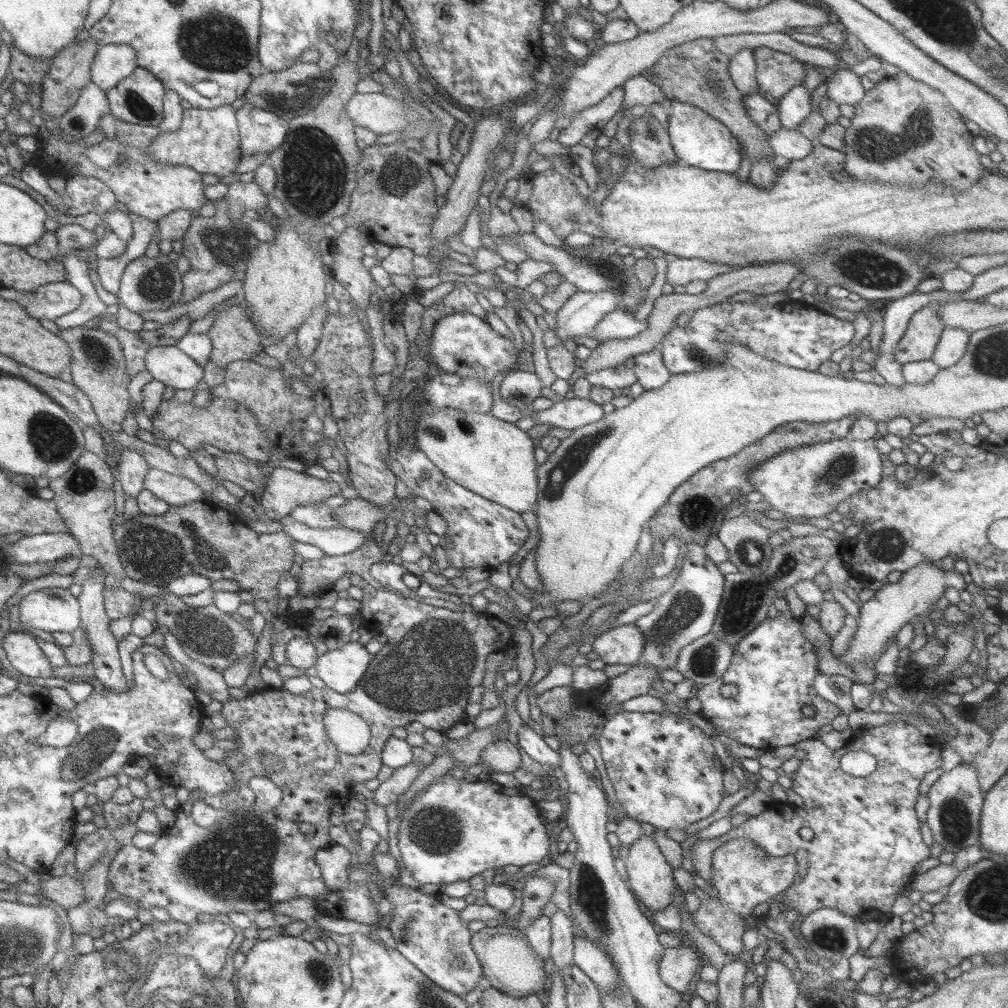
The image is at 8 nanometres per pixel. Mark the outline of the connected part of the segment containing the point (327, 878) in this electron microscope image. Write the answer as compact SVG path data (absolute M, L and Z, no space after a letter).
M336 844L316 852L314 860L321 868L321 875L328 890L338 890L349 880L351 858L349 848Z

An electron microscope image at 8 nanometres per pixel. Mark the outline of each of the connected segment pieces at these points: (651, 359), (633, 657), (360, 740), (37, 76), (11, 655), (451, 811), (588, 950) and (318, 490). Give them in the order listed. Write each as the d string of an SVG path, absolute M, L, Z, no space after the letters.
M660 345L646 354L635 356L634 374L645 390L662 388L670 379L671 373L665 368L661 356Z
M634 625L610 628L592 642L592 651L606 664L634 665L644 651L644 636Z
M329 709L322 717L322 724L330 741L342 753L358 755L366 750L371 728L356 714L345 709Z
M12 44L10 48L11 61L7 72L12 74L14 80L30 87L30 85L40 85L46 78L49 69L49 60L40 60L26 56Z
M20 630L6 634L2 646L13 670L32 678L52 678L53 666L44 656L37 638Z
M450 774L424 791L402 815L398 833L398 848L402 862L412 878L420 884L444 886L456 881L469 880L486 870L495 870L503 866L526 866L538 864L550 853L549 827L542 822L537 801L524 795L518 788L508 788L488 781L464 783Z
M575 937L573 940L573 964L589 976L601 992L613 992L621 984L621 977L609 956L588 939Z
M277 467L267 478L260 492L265 516L271 520L280 520L289 516L293 508L320 503L330 496L340 494L342 485L330 478L322 480L305 472Z

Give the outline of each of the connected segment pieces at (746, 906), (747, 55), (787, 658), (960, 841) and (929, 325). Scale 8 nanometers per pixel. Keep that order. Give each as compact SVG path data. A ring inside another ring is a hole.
M745 838L726 841L726 845L714 850L712 857L713 876L708 883L718 892L718 897L701 901L698 911L692 913L693 921L732 958L743 952L742 937L746 930L744 919L752 914L755 906L780 896L795 882L797 862L793 856L770 857L752 840Z
M754 49L739 50L729 59L729 73L734 86L744 96L752 95L757 90L757 64Z
M790 611L779 612L774 619L767 617L750 635L738 641L726 672L699 689L695 698L700 701L700 716L715 726L717 732L742 746L772 751L816 737L822 726L841 714L835 705L822 702L814 692L818 657L816 645L804 637L802 617L796 619ZM723 683L736 686L734 698L720 694ZM805 706L815 708L814 717L802 714Z
M959 764L943 773L929 791L930 807L927 825L932 831L933 842L950 854L972 846L979 846L979 820L984 802L976 769L970 764Z
M936 301L917 310L909 319L904 336L894 349L895 359L900 364L928 360L935 351L945 322L938 314L941 304Z

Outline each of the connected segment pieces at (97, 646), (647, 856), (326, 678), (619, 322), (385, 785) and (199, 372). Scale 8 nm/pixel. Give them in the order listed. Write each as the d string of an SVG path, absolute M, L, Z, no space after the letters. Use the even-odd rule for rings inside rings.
M92 576L84 582L82 593L77 597L80 610L80 628L84 630L90 648L92 648L92 664L95 668L95 678L100 680L102 686L107 688L110 692L120 693L127 692L128 682L126 681L119 659L118 642L110 631L110 618L105 612L104 604L104 588L102 578L100 576Z
M642 835L631 845L630 854L624 859L625 870L627 871L627 882L631 891L637 896L644 912L653 918L656 911L663 911L673 904L673 892L675 891L675 880L672 876L672 866L668 864L666 858L658 844L650 835Z
M348 642L340 649L328 650L314 663L316 676L339 694L352 692L364 676L372 655L359 642Z
M620 308L609 312L598 326L589 334L590 338L595 338L598 342L617 338L632 338L644 332L647 327L646 320L638 320L634 314Z
M411 762L394 770L393 774L382 781L378 789L374 791L374 804L386 807L398 801L399 796L411 787L425 767L425 763Z
M176 345L150 347L145 354L145 366L154 380L176 390L193 390L203 379L204 368Z

